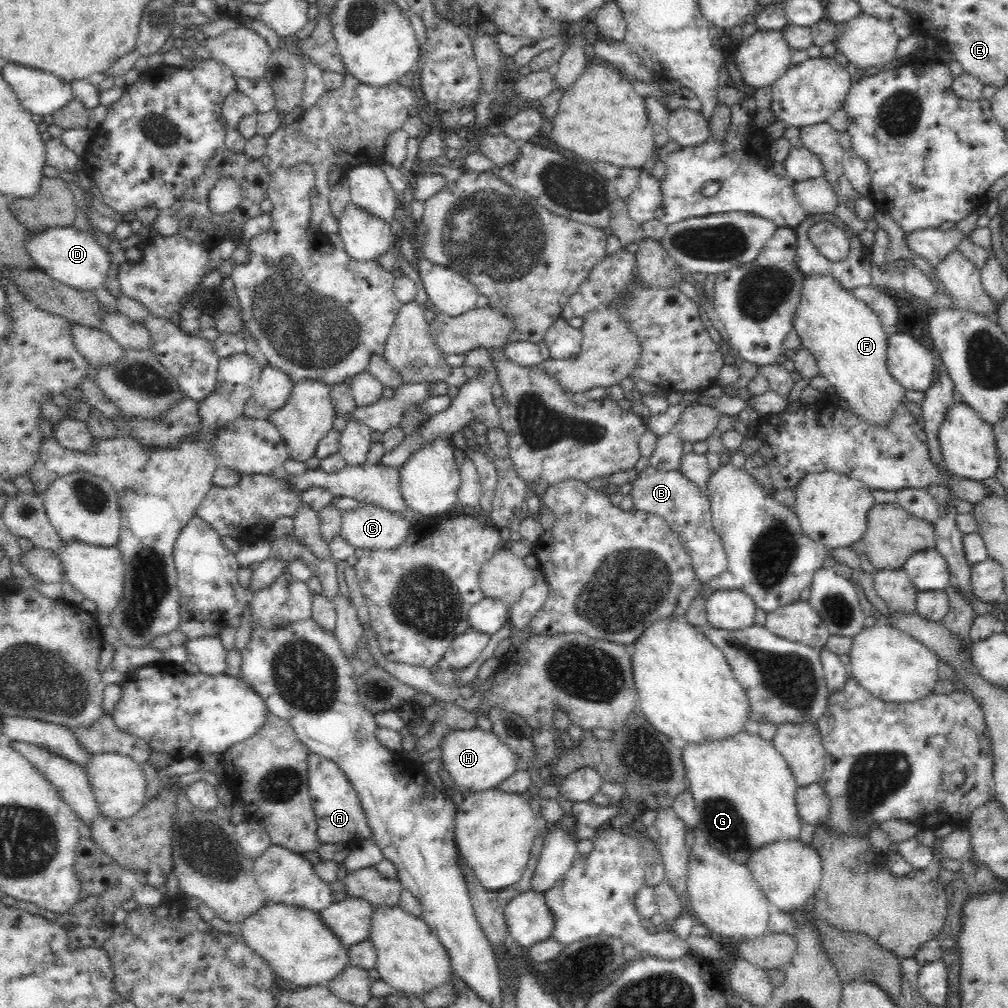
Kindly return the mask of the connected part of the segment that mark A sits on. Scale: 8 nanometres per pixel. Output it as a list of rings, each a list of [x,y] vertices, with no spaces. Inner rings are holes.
[[[310,753],[308,772],[311,806],[317,817],[318,841],[321,844],[344,842],[349,844],[350,848],[354,848],[358,847],[363,841],[374,840],[358,792],[350,785],[340,767],[331,760]]]

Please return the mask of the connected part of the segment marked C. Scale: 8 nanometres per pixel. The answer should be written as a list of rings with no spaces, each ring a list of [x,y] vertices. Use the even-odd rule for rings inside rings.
[[[362,503],[357,509],[343,512],[341,520],[342,538],[357,549],[394,550],[406,542],[412,524],[401,514],[374,505]]]

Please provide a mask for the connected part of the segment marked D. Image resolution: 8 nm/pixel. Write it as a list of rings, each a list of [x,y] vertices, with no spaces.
[[[62,226],[44,232],[32,232],[30,240],[26,242],[26,249],[38,268],[64,286],[94,294],[98,288],[106,288],[106,280],[112,268],[109,251],[86,231],[74,226]]]

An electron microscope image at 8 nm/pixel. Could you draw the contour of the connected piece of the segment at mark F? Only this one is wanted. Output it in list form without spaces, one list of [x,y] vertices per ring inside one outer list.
[[[805,276],[804,278],[804,290],[802,303],[798,306],[797,314],[794,317],[794,329],[796,333],[800,336],[802,340],[802,348],[810,350],[814,357],[816,358],[818,367],[819,367],[819,375],[824,378],[824,380],[828,381],[827,384],[830,386],[834,386],[834,390],[837,395],[846,402],[846,406],[848,406],[848,410],[854,413],[854,416],[857,416],[860,420],[863,420],[866,424],[870,426],[877,426],[878,428],[886,428],[886,426],[890,426],[892,424],[892,420],[896,418],[896,412],[898,410],[904,409],[904,402],[907,400],[906,398],[906,389],[898,383],[893,375],[890,374],[889,368],[887,367],[887,347],[889,340],[889,332],[881,324],[881,321],[878,319],[878,316],[866,306],[866,304],[858,301],[858,299],[854,299],[852,296],[852,291],[844,290],[831,276]]]

